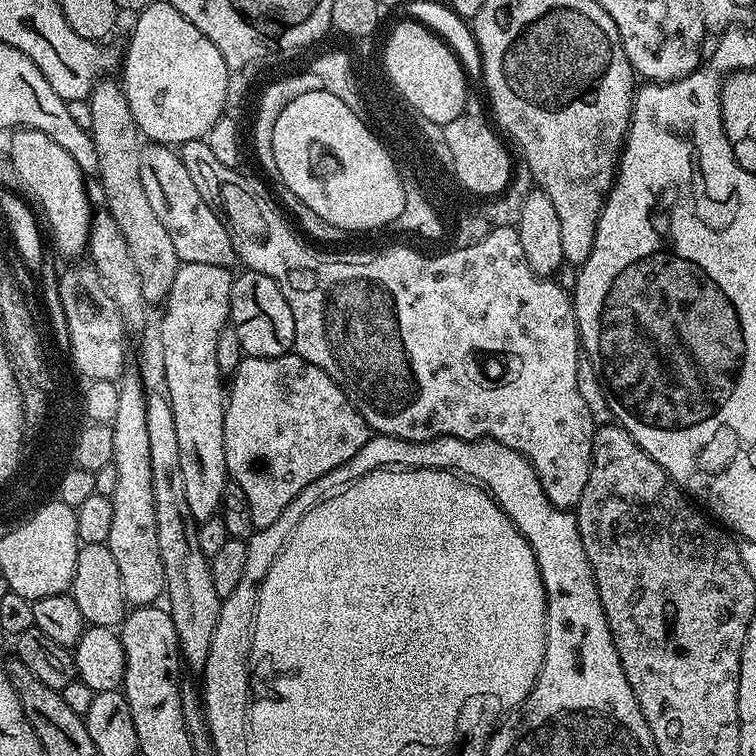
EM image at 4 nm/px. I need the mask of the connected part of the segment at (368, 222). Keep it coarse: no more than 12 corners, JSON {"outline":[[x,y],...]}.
{"outline":[[324,89],[274,125],[281,182],[325,225],[402,214],[385,142]]}

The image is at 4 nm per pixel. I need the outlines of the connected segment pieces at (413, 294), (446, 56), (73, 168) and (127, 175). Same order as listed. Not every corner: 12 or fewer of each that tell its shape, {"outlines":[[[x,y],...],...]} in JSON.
{"outlines":[[[179,145],[295,355],[373,433],[496,440],[575,509],[574,300],[513,232],[316,256]],[[404,18],[382,55],[418,111],[445,124],[470,99],[459,58]],[[25,126],[6,146],[58,251],[83,257],[94,205],[78,162]],[[121,81],[88,95],[103,207],[118,222],[145,301],[181,260],[142,186],[140,127]]]}

